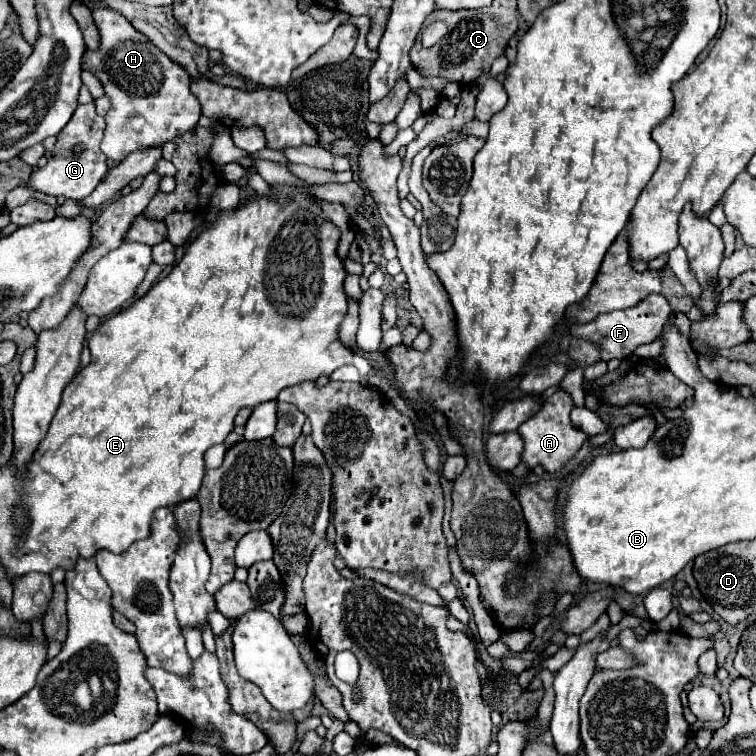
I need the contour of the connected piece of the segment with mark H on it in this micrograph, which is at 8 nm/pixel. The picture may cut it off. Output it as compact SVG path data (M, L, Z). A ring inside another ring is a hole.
M103 7L93 11L93 19L101 31L101 47L97 51L85 51L83 69L101 79L105 95L111 99L111 109L105 115L105 139L101 143L107 159L123 161L135 149L163 145L193 129L201 117L201 105L189 91L189 73L139 33L123 13Z

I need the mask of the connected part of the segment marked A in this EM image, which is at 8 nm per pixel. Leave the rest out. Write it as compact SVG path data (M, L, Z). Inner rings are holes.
M563 389L555 391L551 397L545 399L543 403L543 409L531 417L529 421L525 421L517 431L519 435L523 437L523 443L525 443L525 449L523 449L523 461L529 465L529 467L535 467L535 465L543 465L547 471L559 471L571 457L573 453L587 441L587 433L579 427L573 425L569 413L573 411L575 403L571 399L571 395Z

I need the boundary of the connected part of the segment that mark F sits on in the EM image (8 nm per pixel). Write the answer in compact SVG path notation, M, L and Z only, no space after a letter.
M651 293L651 297L645 297L643 301L639 301L639 305L633 305L631 309L621 309L621 311L615 311L615 313L603 313L595 321L589 321L589 323L575 323L573 335L585 337L593 343L599 343L603 361L625 359L639 345L651 343L661 335L663 323L669 319L669 313L671 313L671 307L665 301L665 297L659 295L659 293Z

